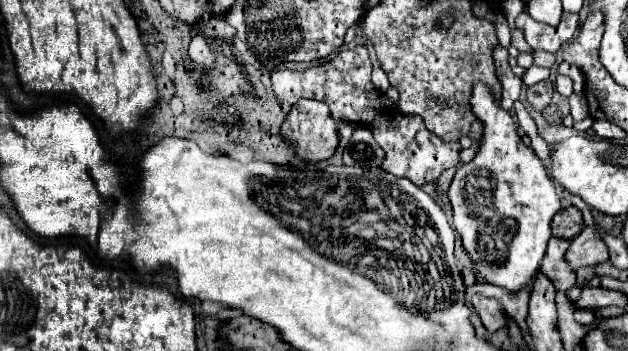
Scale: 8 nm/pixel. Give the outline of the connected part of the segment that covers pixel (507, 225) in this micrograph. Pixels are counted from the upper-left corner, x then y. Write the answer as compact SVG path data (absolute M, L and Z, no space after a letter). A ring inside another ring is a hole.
M476 84L470 106L484 124L484 136L482 136L482 146L476 152L476 158L458 168L448 190L448 198L454 210L454 228L460 232L462 244L466 252L472 256L472 260L476 264L484 262L484 280L516 292L522 286L526 286L540 268L546 244L552 236L550 222L554 214L560 210L560 198L556 192L556 184L552 184L542 160L534 154L532 148L528 148L520 140L516 132L518 124L514 124L510 112L502 110L492 100L492 92L488 86Z

